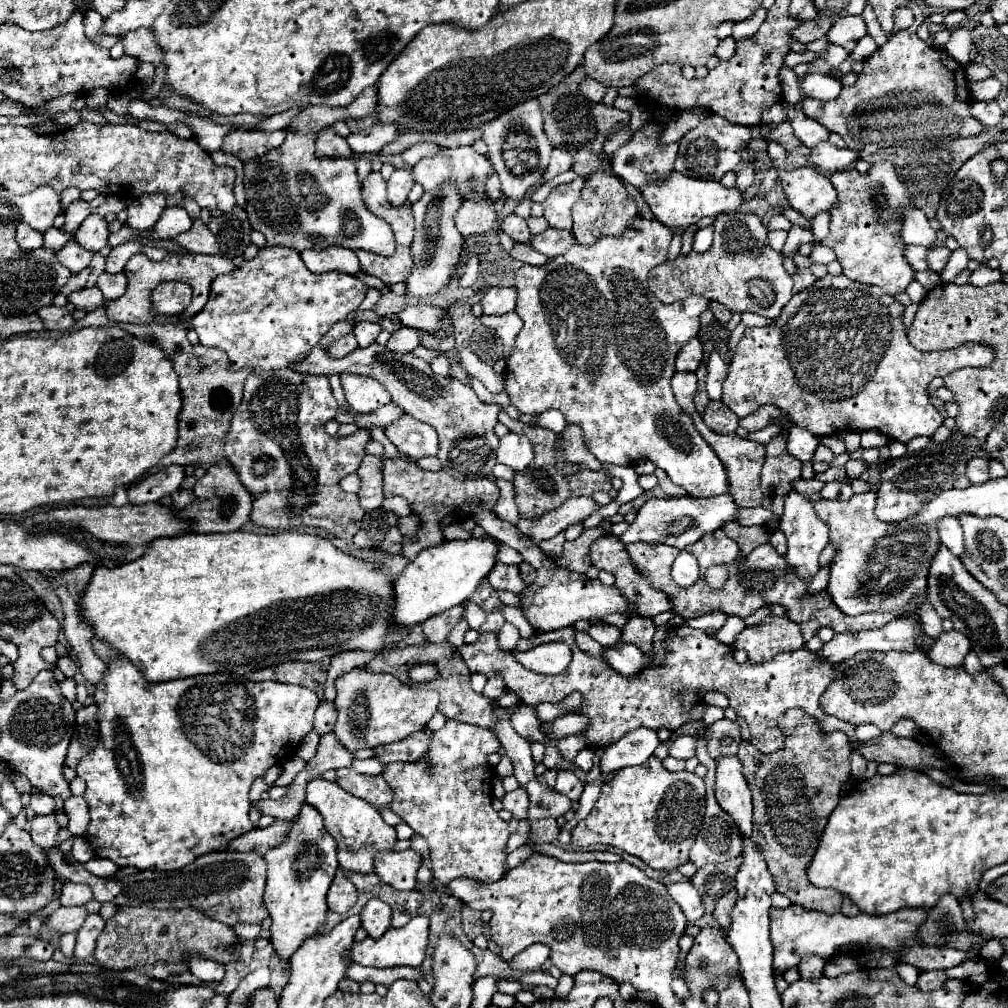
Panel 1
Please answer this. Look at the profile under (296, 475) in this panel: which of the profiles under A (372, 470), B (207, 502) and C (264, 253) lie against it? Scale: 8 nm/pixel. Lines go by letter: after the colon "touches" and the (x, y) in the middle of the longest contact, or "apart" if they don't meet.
A: touches (360, 503)
B: touches (243, 485)
C: touches (270, 369)

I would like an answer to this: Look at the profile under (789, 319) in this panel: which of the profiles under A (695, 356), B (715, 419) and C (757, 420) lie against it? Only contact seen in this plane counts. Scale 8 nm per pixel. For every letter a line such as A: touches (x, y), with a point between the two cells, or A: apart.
A: apart
B: touches (729, 408)
C: touches (761, 406)

